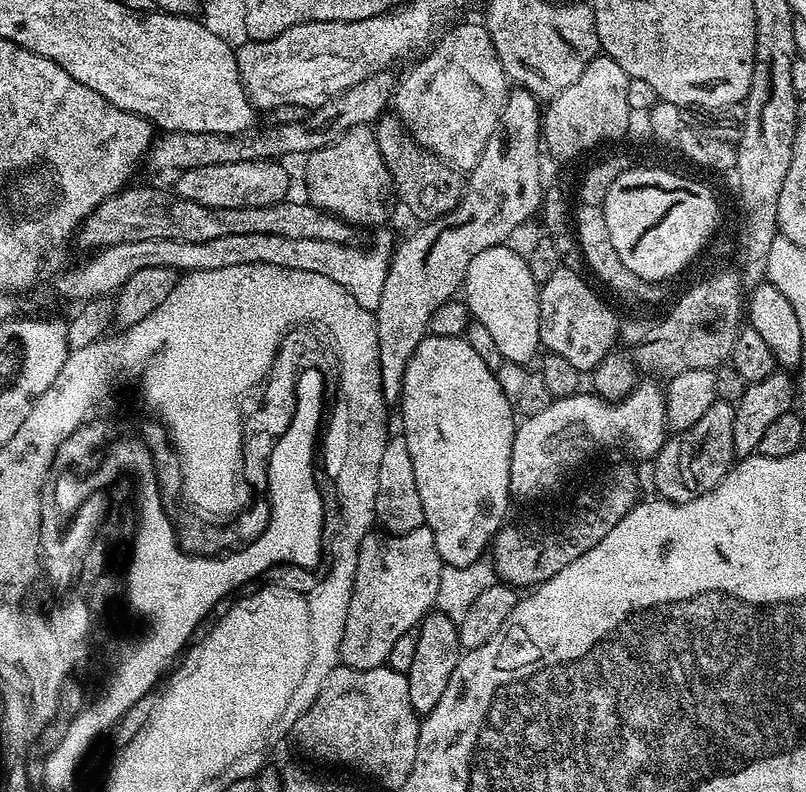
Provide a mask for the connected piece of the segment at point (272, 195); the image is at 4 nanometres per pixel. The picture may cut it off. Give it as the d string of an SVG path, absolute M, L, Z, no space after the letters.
M247 160L226 162L218 166L198 166L179 173L175 178L175 195L190 202L198 202L211 208L253 208L270 206L285 199L288 192L288 172L283 163L271 160Z

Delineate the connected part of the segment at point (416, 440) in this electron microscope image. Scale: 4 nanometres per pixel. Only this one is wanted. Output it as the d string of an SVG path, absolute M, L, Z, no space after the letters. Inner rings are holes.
M429 334L420 343L418 350L414 350L414 354L406 366L402 394L398 401L399 408L400 420L404 423L402 435L410 450L410 462L414 462L414 482L418 482L418 498L422 498L424 522L434 534L434 546L438 546L440 561L450 567L470 566L471 563L481 559L489 551L492 541L496 539L496 533L506 523L504 515L508 512L508 500L510 501L512 496L510 490L510 458L514 450L514 434L518 423L513 401L509 400L502 390L495 371L490 366L486 366L486 362L482 362L482 358L474 351L474 346L468 344L467 339L460 336L442 337Z

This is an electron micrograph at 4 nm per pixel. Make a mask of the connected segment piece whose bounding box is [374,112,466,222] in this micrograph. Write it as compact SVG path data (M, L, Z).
M384 113L377 120L374 131L383 161L390 172L395 195L414 217L420 222L436 220L459 206L464 196L465 177L445 160L438 159L416 143L398 116Z

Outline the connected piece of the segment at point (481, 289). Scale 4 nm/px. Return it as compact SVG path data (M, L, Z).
M500 245L482 250L471 259L464 275L462 294L468 307L469 315L479 324L485 326L497 344L498 352L507 363L529 363L529 359L540 348L540 286L534 282L527 259L511 249L509 245Z

